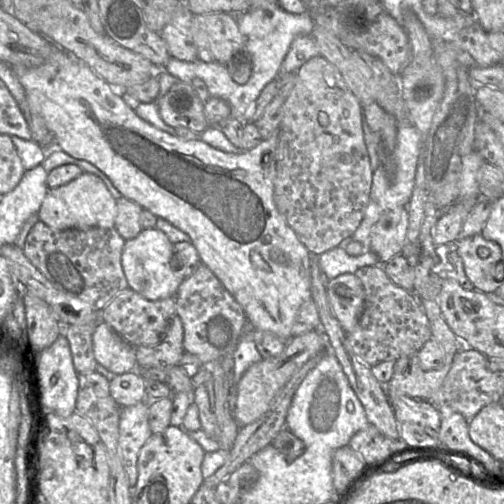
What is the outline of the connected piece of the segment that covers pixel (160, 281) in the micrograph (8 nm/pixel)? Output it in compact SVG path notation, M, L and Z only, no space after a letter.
M156 228L142 229L138 236L126 241L122 250L121 264L128 288L151 301L176 296L183 280L172 270L173 245L167 235Z

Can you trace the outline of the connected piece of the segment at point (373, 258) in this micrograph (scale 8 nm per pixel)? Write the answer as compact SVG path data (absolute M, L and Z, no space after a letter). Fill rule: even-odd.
M341 247L332 248L319 256L319 267L329 280L342 274L354 274L359 268L375 266L381 263L378 256L366 251L359 256L350 256Z

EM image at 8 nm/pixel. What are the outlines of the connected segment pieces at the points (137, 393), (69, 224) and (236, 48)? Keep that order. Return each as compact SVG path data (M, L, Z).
M131 370L110 381L109 393L120 407L133 406L146 400L146 381L137 370Z
M82 173L65 185L48 189L37 214L39 221L55 230L110 229L115 225L117 201L99 177L91 173Z
M217 12L194 17L194 42L199 60L223 65L237 84L248 82L252 72L252 60L241 35L235 15Z

